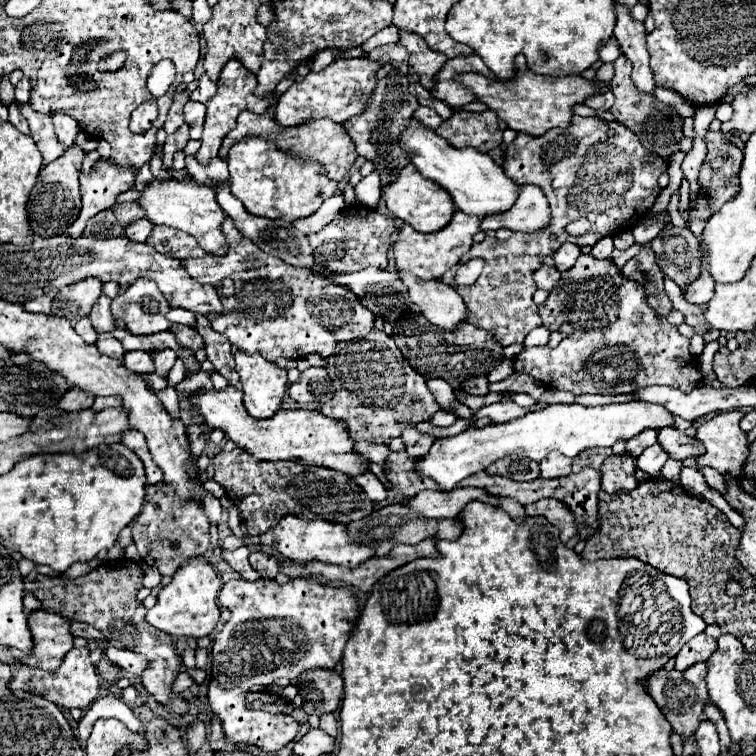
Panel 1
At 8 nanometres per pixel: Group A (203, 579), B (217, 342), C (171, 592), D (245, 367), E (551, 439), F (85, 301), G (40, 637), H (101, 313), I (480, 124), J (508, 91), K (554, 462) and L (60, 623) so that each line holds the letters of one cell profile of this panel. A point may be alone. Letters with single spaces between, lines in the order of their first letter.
A C
B
D
E
F
G L
H
I
J
K

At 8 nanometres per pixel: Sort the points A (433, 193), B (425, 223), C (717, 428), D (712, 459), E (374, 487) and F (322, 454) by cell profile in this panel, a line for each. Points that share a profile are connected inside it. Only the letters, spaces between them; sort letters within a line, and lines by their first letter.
A B
C D
E
F

